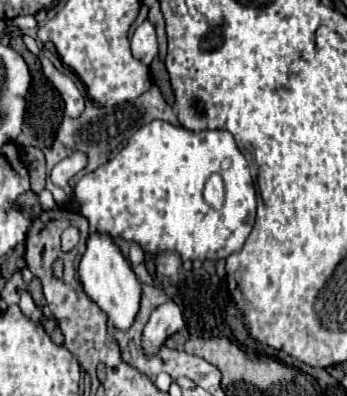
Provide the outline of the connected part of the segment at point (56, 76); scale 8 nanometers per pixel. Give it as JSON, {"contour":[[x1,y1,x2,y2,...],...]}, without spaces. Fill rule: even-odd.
{"contour":[[31,50,31,52,39,56,45,76,47,76,49,82,61,92,63,102,65,102,65,112,67,112,67,116,69,116,69,118,79,118,81,112,85,110,85,98,81,96,81,92,77,90,77,86,73,84,73,80,69,80,65,74,61,74,61,72,41,54,41,50]]}

